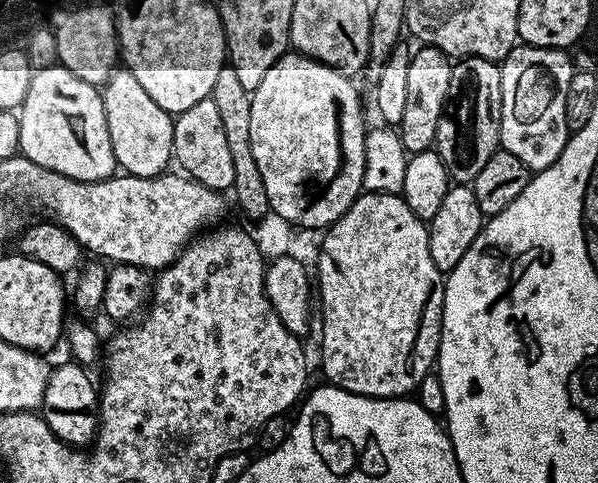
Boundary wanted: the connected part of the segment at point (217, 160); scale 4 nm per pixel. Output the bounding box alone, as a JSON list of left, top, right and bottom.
[173,98,235,193]

